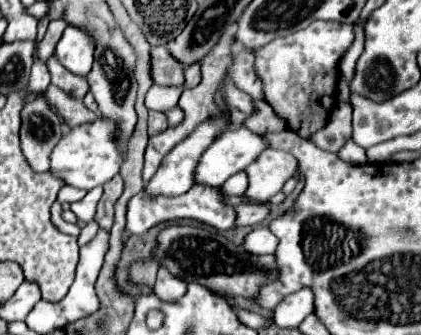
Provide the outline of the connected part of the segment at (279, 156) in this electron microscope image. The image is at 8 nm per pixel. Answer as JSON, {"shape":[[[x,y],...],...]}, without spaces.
{"shape":[[[269,149],[269,151],[263,151],[245,171],[249,177],[247,197],[255,197],[267,203],[269,197],[281,191],[287,179],[295,177],[295,173],[299,171],[299,165],[291,153]]]}

